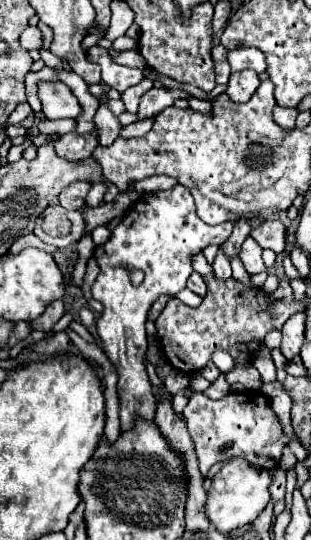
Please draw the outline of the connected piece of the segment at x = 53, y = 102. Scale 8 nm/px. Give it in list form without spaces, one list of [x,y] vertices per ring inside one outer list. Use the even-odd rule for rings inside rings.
[[[41,81],[39,99],[43,103],[43,113],[47,119],[65,119],[65,117],[77,119],[83,111],[77,97],[61,81],[55,81],[55,83]]]

